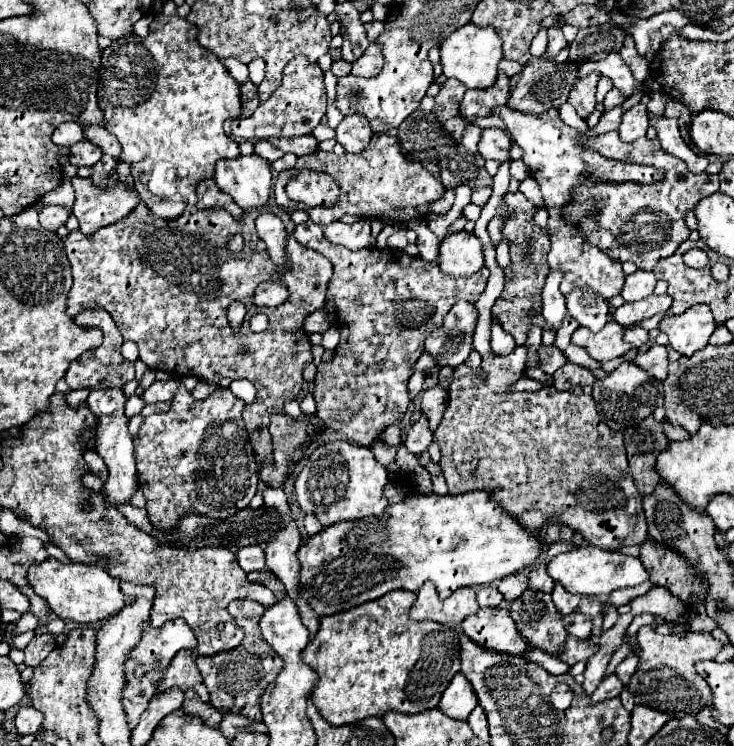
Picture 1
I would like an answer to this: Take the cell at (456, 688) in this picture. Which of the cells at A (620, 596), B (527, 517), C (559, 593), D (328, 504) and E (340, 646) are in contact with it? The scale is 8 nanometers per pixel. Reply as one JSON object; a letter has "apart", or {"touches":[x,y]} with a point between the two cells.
{"A":"apart","B":"apart","C":"apart","D":"apart","E":{"touches":[446,687]}}

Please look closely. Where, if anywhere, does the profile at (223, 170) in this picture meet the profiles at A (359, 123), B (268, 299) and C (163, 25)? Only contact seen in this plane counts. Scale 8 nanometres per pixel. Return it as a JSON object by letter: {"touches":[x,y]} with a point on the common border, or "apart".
{"A":"apart","B":"apart","C":{"touches":[222,158]}}

